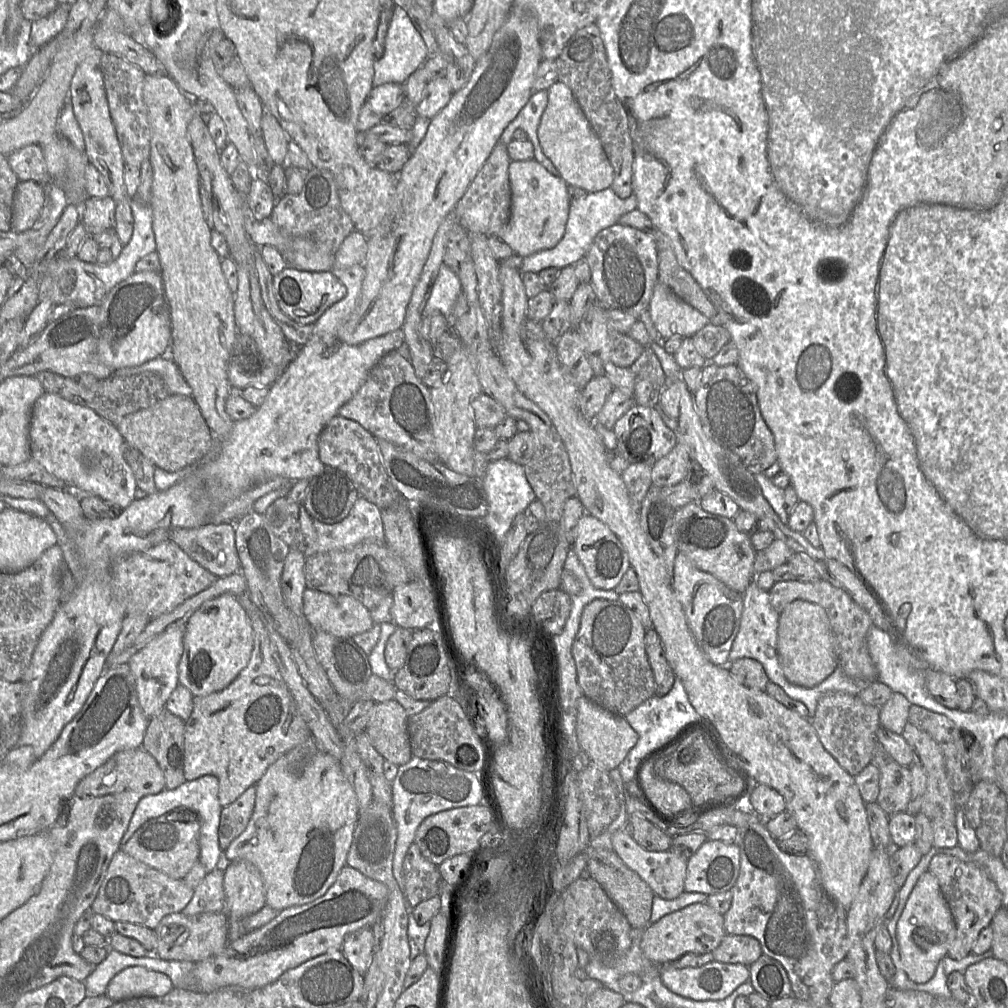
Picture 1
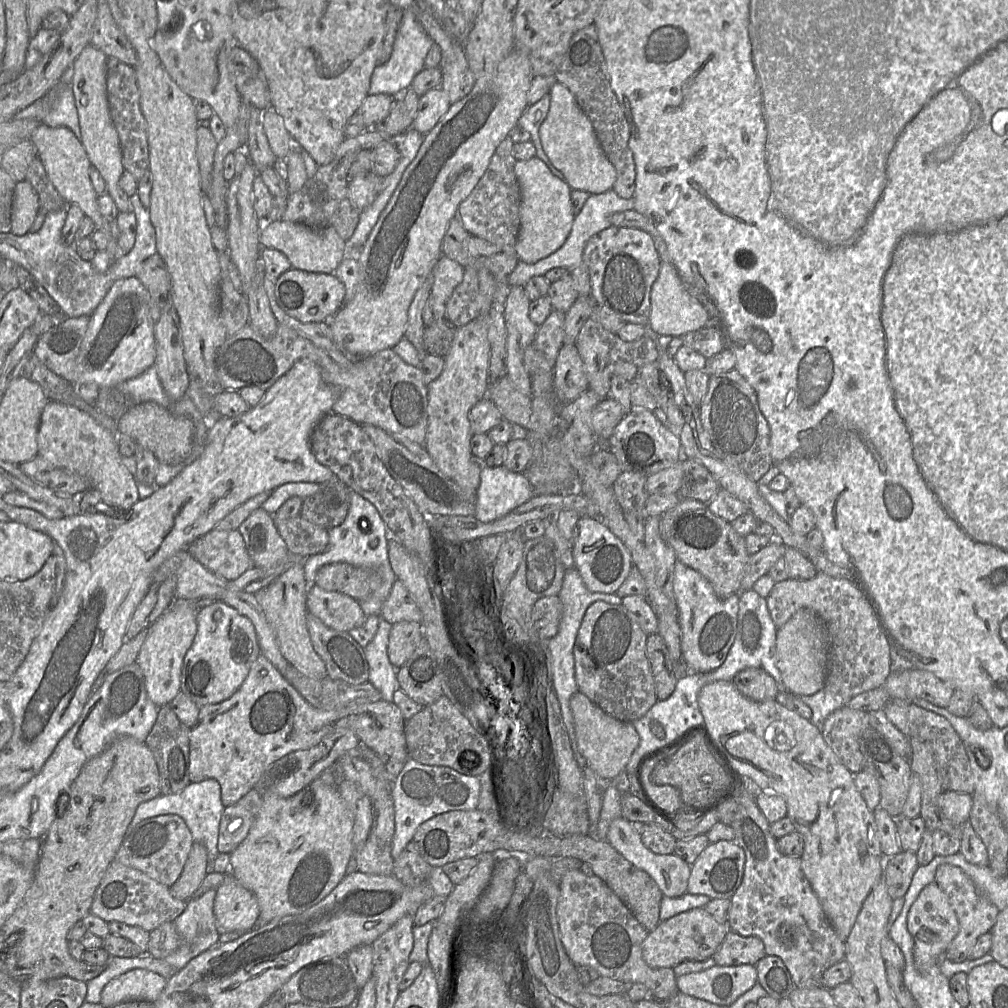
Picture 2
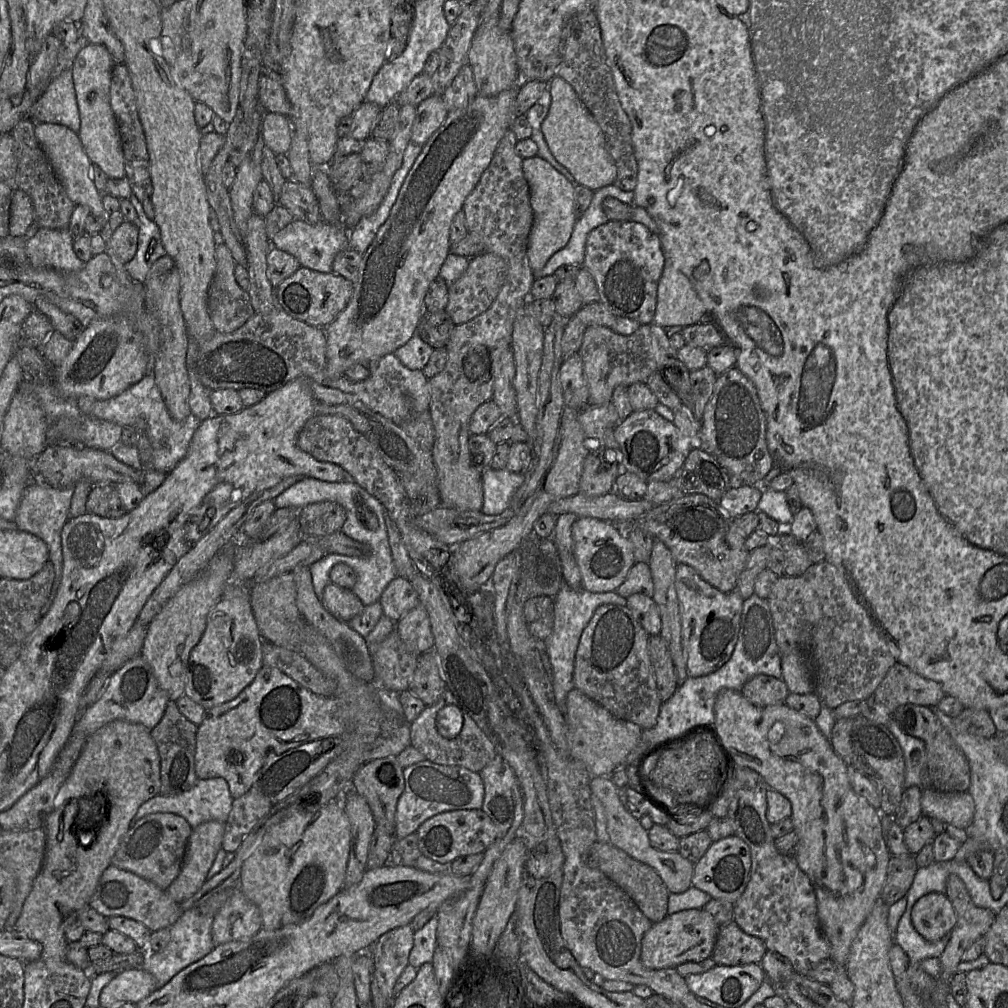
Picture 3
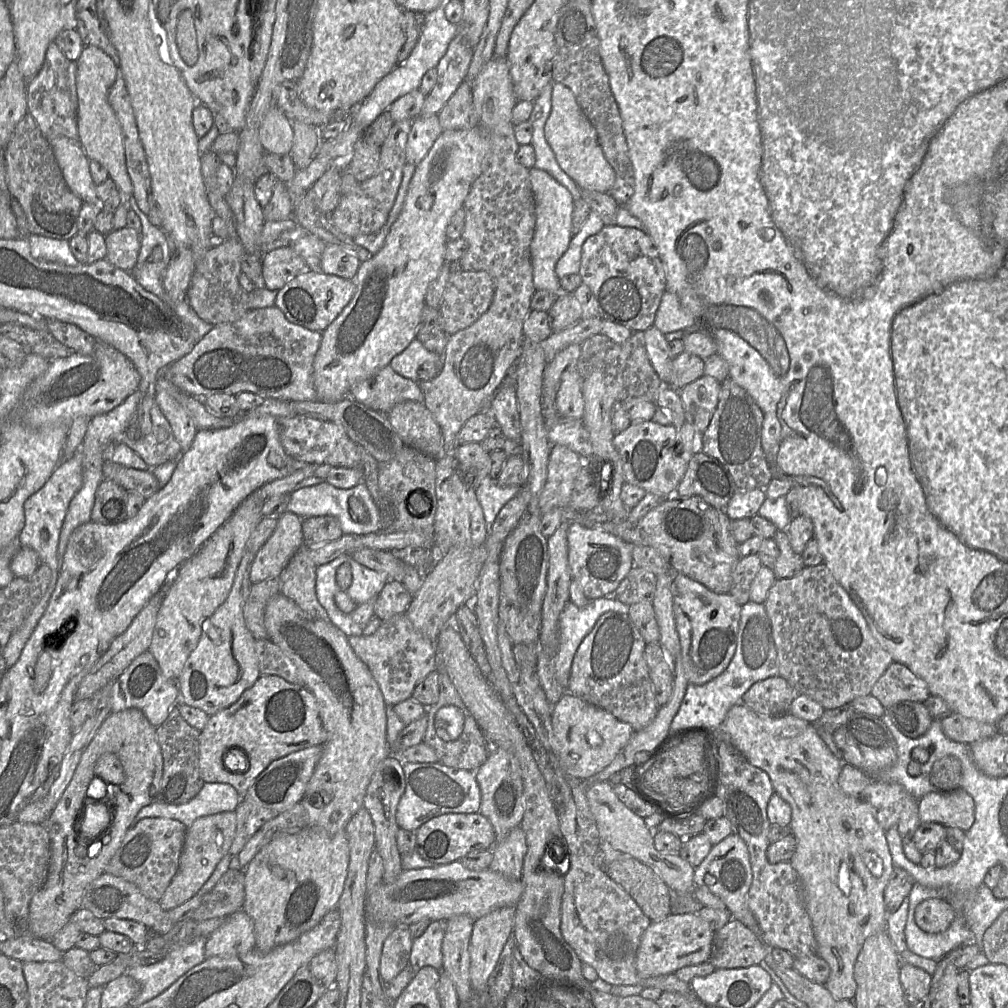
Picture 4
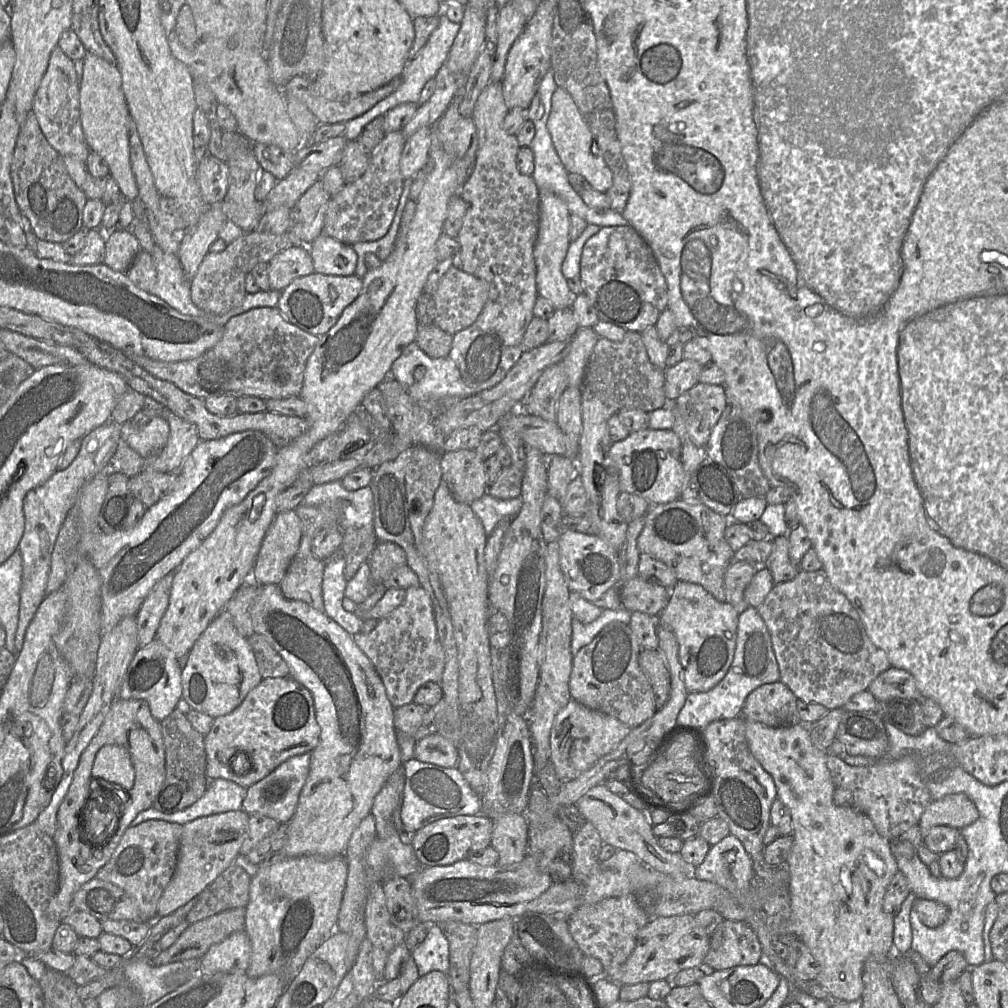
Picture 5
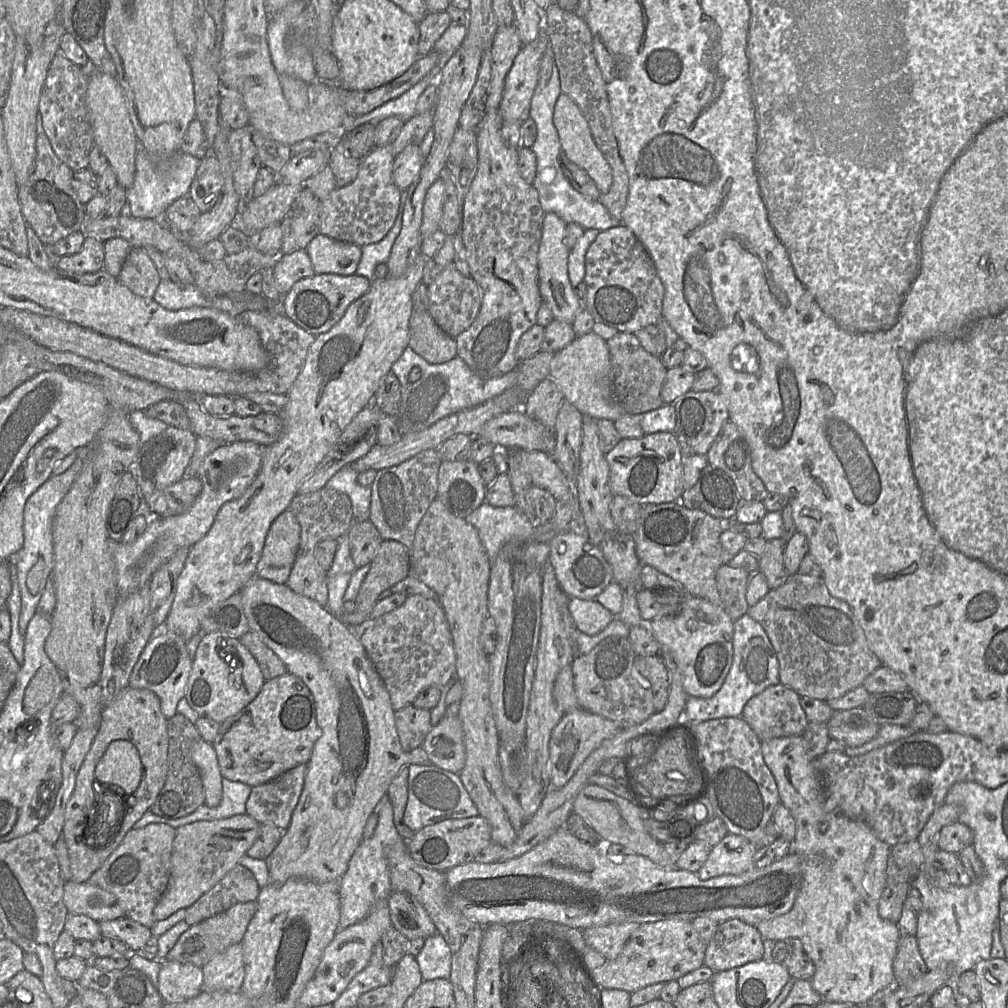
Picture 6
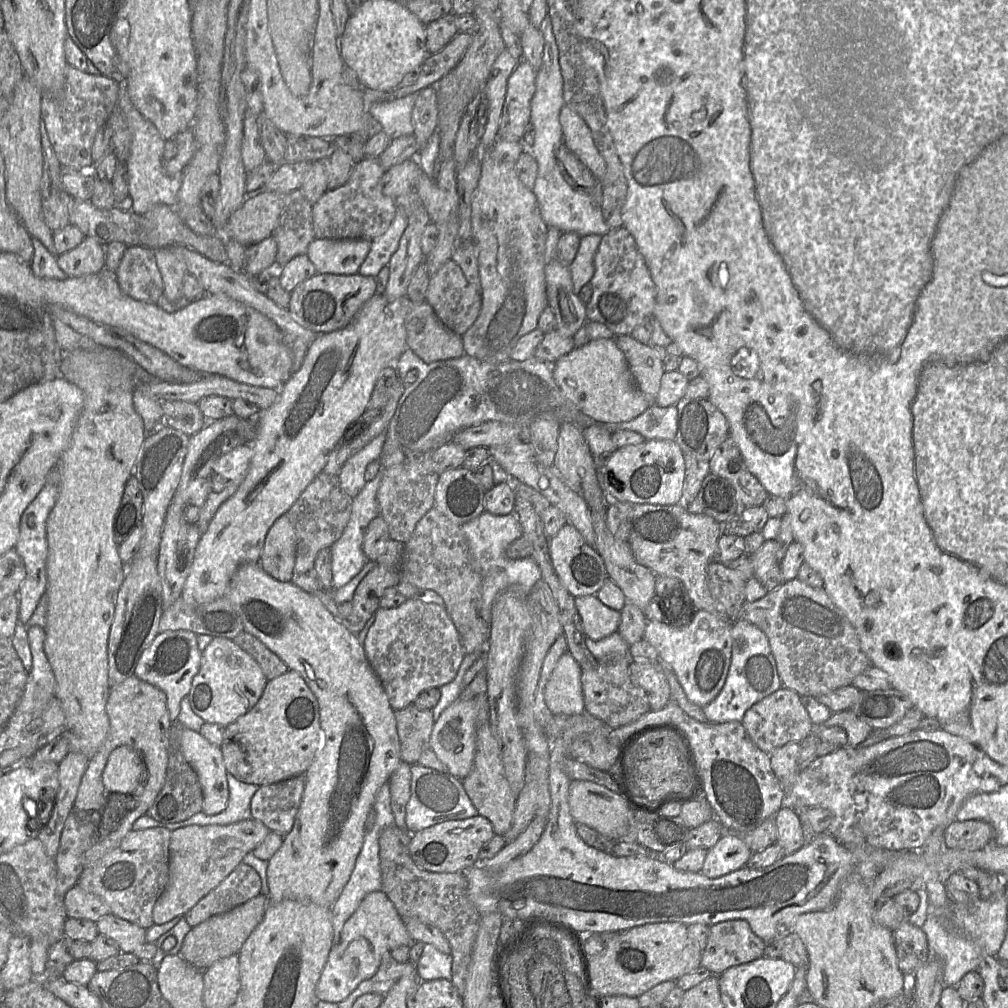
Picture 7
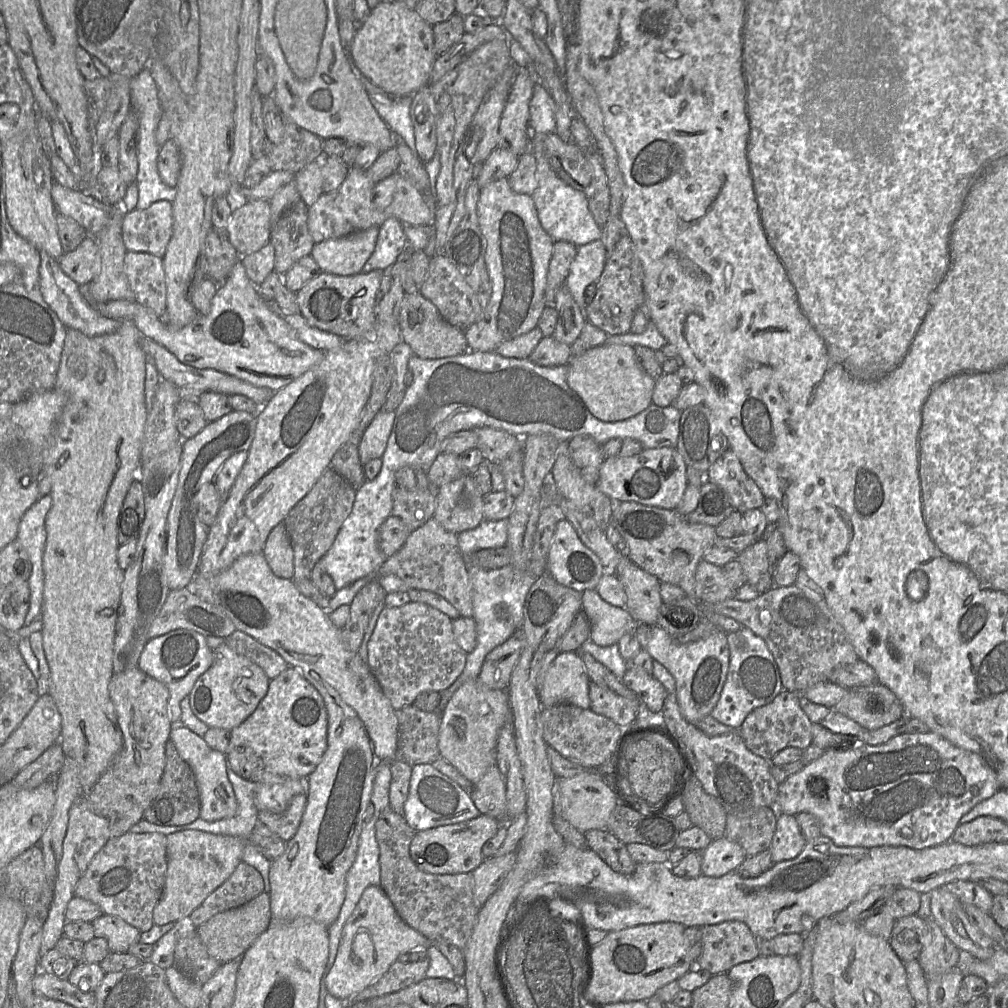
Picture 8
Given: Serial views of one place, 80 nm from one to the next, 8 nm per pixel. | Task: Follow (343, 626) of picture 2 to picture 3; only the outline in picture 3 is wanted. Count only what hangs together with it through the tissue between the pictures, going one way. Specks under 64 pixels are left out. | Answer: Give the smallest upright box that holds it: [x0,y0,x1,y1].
[322,583,365,623]

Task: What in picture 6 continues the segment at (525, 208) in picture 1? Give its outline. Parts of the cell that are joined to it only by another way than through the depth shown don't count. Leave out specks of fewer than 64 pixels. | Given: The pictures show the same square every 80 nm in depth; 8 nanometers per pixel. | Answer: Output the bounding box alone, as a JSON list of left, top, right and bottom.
[538,212,584,324]

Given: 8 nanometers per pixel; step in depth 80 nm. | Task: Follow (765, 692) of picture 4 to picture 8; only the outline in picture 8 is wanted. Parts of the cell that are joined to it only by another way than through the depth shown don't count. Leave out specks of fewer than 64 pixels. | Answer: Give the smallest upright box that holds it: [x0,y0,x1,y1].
[739,690,812,763]

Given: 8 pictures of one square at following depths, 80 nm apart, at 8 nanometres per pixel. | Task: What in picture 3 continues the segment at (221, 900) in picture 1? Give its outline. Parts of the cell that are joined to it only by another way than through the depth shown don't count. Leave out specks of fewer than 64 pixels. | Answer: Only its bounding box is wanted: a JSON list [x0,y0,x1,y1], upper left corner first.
[142,908,214,989]

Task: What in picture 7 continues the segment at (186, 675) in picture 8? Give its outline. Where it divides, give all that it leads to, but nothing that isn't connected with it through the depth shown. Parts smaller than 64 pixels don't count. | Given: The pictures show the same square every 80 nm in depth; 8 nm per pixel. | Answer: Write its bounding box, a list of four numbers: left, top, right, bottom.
[134,630,201,722]

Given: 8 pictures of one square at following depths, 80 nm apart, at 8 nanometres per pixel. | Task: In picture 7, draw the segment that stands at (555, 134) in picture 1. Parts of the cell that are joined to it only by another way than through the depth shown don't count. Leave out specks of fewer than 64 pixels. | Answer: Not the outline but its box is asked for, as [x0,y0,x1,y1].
[559,104,606,181]

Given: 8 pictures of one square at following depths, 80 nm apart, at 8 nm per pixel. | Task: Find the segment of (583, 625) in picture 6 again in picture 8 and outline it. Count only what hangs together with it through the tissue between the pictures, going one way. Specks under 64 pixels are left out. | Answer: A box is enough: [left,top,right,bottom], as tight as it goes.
[582,589,638,646]

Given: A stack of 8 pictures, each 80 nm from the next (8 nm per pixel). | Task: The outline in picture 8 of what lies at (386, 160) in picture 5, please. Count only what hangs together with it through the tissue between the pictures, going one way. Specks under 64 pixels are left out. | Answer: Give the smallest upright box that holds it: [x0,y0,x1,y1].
[307,167,389,242]

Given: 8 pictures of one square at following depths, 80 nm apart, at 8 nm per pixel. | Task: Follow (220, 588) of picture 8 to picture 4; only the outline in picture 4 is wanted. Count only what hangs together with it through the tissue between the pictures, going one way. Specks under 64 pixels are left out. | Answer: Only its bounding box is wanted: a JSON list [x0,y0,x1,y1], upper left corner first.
[264,593,392,835]

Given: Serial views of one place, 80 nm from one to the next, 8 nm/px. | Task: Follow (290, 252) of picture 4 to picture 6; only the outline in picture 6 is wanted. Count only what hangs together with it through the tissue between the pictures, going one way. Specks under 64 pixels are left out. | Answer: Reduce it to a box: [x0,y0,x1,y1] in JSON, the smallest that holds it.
[273,250,315,295]

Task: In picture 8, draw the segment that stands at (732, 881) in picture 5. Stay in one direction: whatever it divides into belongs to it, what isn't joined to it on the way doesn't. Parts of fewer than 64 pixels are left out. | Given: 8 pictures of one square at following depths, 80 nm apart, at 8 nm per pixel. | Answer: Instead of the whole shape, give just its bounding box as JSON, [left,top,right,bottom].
[701,836,747,878]

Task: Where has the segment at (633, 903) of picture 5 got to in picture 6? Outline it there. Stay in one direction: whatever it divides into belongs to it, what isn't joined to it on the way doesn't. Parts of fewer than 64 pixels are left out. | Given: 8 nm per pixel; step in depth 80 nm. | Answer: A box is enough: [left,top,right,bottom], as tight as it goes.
[583,922,641,960]

